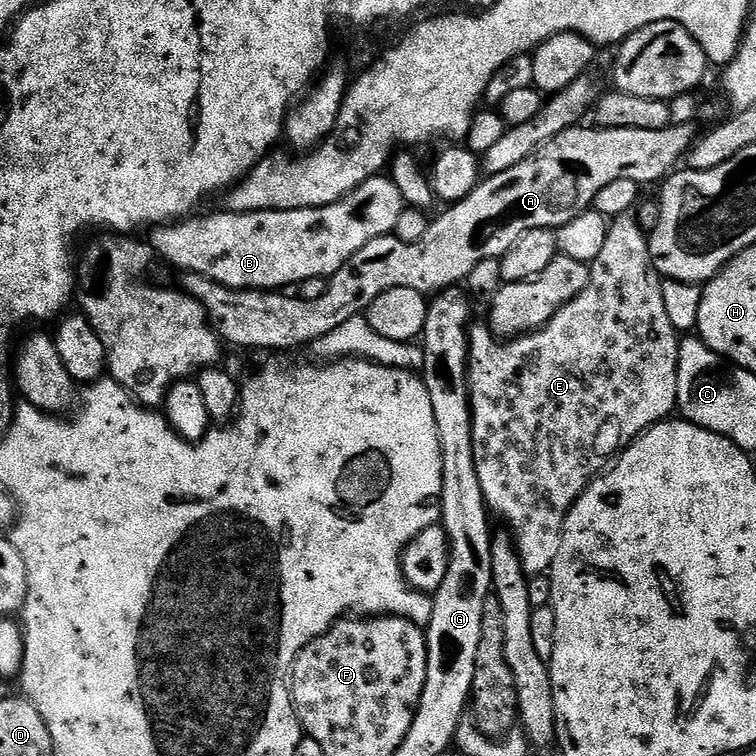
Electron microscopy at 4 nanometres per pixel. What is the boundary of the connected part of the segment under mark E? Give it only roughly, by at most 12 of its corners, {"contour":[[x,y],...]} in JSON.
{"contour":[[635,215],[546,326],[468,334],[474,466],[524,571],[677,411]]}

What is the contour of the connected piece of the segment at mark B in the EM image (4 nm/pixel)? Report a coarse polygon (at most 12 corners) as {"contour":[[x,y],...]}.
{"contour":[[381,174],[321,208],[193,214],[153,253],[227,288],[330,278],[406,205]]}

